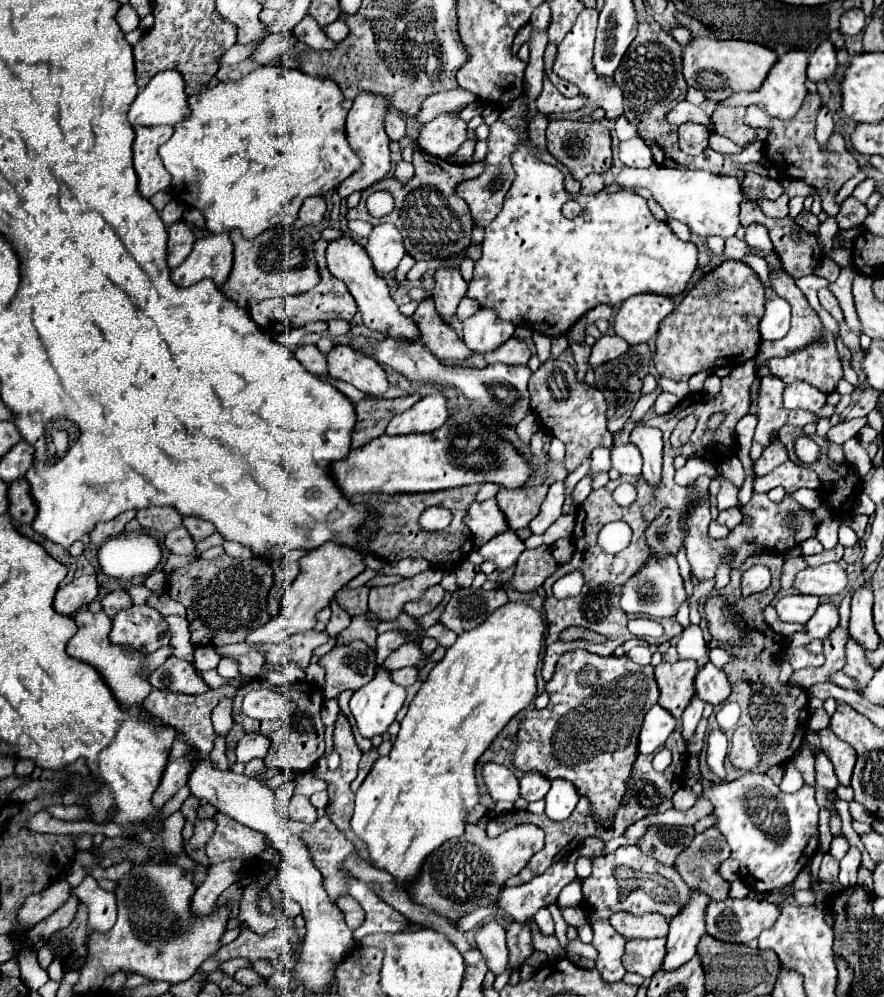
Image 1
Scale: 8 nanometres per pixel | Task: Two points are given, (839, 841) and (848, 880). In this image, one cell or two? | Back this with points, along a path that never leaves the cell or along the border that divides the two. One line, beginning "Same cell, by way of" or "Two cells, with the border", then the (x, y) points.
Two cells, with the border (839, 862), (844, 858), (844, 855), (846, 855), (848, 849), (851, 846)

